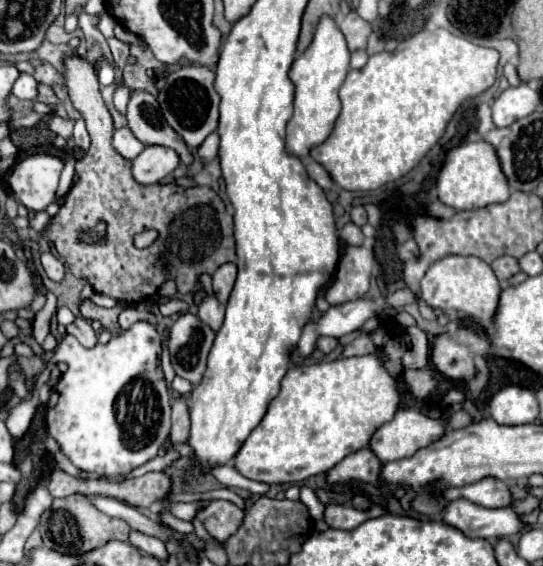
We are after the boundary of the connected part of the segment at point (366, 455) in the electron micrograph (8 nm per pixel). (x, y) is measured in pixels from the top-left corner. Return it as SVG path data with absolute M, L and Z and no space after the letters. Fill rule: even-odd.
M362 448L350 456L346 456L340 464L336 464L328 472L328 482L348 482L348 480L362 480L362 482L376 482L382 470L382 462L372 454L372 450Z

